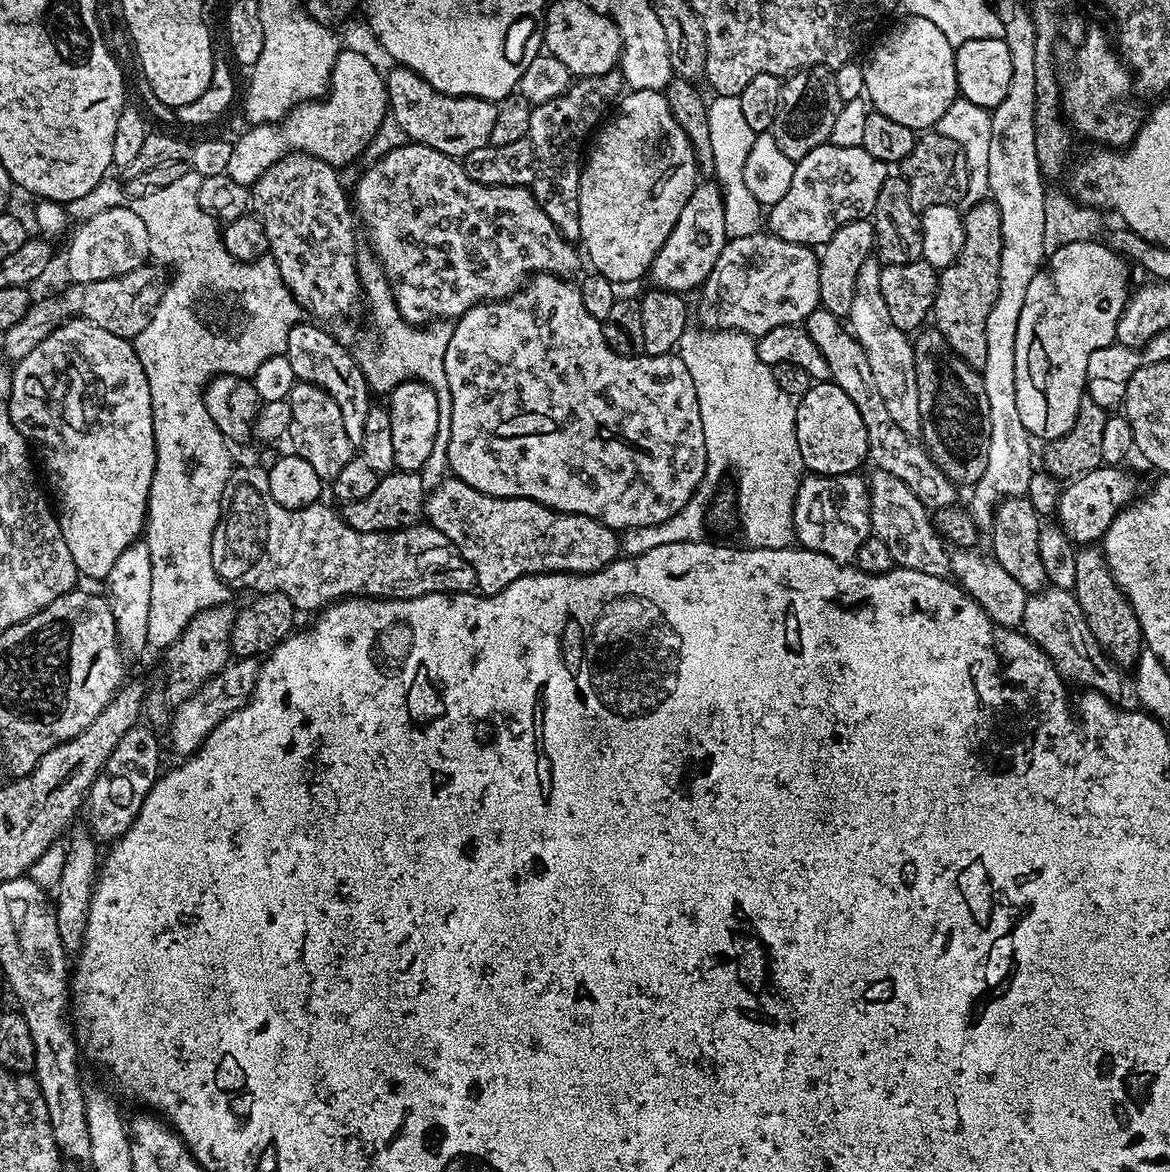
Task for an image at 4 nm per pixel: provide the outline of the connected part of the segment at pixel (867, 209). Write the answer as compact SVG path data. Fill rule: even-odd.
M831 142L810 150L806 158L795 161L795 166L789 190L776 204L767 209L766 228L771 235L786 242L798 242L809 246L823 246L840 227L855 220L869 219L878 202L878 190L882 190L882 182L886 182L890 174L889 165L874 158L874 154L870 154L863 146L834 146Z

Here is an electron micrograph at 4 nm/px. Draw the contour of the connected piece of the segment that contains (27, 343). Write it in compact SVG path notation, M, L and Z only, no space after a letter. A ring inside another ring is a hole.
M145 264L126 275L114 279L100 279L98 282L67 285L67 289L58 296L48 296L38 302L33 301L18 323L3 333L4 352L9 361L26 358L38 343L50 335L54 329L68 319L89 320L112 334L124 339L134 340L149 324L160 296L163 292L163 271L152 264Z

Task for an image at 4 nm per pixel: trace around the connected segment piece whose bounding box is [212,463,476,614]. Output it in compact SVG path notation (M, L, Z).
M255 463L252 464L246 465L245 468L240 468L240 466L233 467L230 478L226 482L224 497L220 503L220 521L217 522L216 529L212 535L212 561L216 567L216 575L233 589L253 588L253 593L256 594L281 592L286 594L286 598L290 598L292 605L301 613L312 612L311 614L316 614L325 606L345 598L365 596L368 598L383 598L385 600L401 600L402 598L421 596L427 592L470 592L476 588L476 575L470 566L470 562L466 562L466 558L462 558L462 554L450 542L450 538L446 538L446 534L442 534L436 528L433 528L431 524L417 522L409 524L406 528L397 528L394 532L359 532L354 530L354 526L346 523L343 515L337 509L335 512L334 509L327 508L324 502L317 502L309 508L278 506L278 502L274 502L274 498L268 489L267 471Z

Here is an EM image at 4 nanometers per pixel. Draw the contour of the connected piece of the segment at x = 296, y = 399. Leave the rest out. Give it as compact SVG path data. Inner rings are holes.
M303 382L294 384L287 401L292 407L292 417L286 433L287 439L292 439L291 451L306 458L306 462L314 466L314 471L320 475L321 480L332 481L338 470L342 470L342 466L346 466L346 462L350 462L354 455L354 445L346 434L338 402L334 402L334 398L330 398L330 394L326 394L318 386Z

